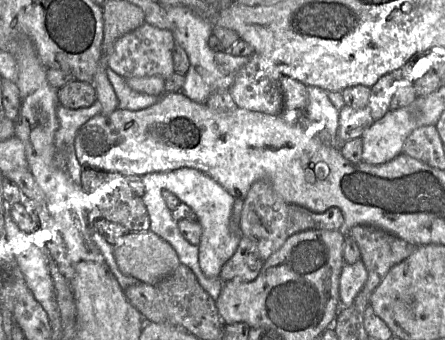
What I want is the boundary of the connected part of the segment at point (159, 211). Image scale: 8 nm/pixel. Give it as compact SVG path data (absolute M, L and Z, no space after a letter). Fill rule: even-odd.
M194 168L149 172L143 175L143 182L142 199L150 218L149 229L173 247L179 262L192 270L203 289L216 300L224 283L219 277L220 269L235 252L242 238L238 222L232 218L235 197L214 179ZM162 190L171 191L180 202L186 203L193 210L195 218L202 227L198 245L192 244L180 233L171 210L162 196Z

